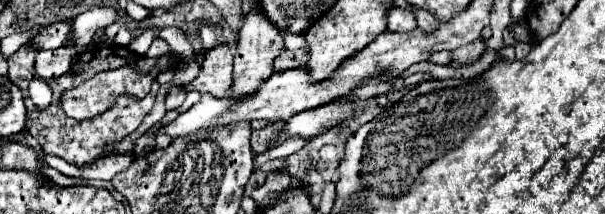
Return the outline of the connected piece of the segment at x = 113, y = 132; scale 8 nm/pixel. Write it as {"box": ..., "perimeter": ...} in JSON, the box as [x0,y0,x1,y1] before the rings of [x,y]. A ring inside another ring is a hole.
{"box":[26,80,160,166],"perimeter":[[[155,80],[152,88],[146,98],[136,100],[136,98],[128,98],[128,96],[120,96],[118,102],[114,102],[114,106],[110,110],[106,110],[106,114],[98,114],[98,118],[90,118],[90,120],[74,120],[74,118],[64,118],[64,114],[60,112],[60,108],[56,108],[56,112],[52,112],[48,118],[48,110],[44,112],[32,112],[30,110],[30,102],[28,102],[28,120],[26,120],[26,130],[40,142],[44,154],[54,154],[64,158],[70,164],[76,166],[86,166],[92,164],[96,158],[100,158],[106,150],[104,146],[110,142],[118,142],[122,138],[126,138],[128,134],[132,134],[142,118],[150,112],[153,107],[160,84]],[[48,120],[60,122],[60,126],[48,126]]]}

